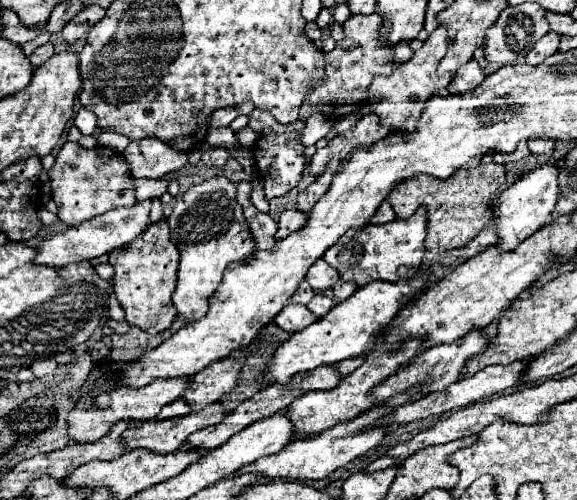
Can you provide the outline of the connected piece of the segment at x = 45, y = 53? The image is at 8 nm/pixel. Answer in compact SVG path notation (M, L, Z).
M45 43L45 45L41 45L41 47L35 49L35 53L29 57L29 61L31 61L31 65L39 67L39 65L43 65L47 59L51 59L53 55L55 55L53 43Z

